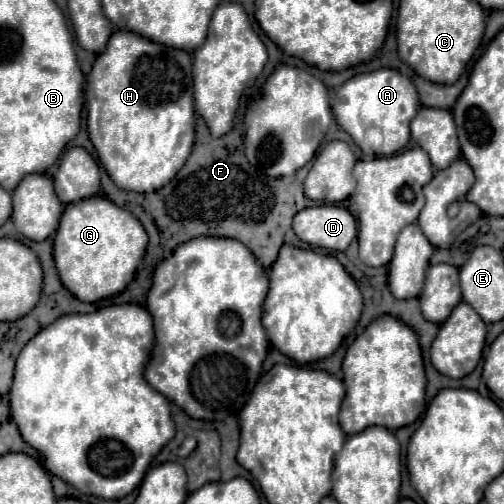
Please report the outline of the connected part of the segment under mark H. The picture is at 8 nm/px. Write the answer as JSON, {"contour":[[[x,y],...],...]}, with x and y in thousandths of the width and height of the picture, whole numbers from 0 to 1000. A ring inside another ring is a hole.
{"contour":[[[228,62],[173,153],[173,260],[198,327],[236,375],[300,383],[327,371],[379,308],[387,280],[387,212],[379,109],[327,93],[260,62]]]}

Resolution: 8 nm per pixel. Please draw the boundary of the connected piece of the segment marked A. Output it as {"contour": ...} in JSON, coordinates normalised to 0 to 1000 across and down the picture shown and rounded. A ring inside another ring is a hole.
{"contour":[[[748,137],[685,161],[665,181],[661,228],[728,308],[780,308],[812,284],[812,244],[831,216],[823,169],[784,137]]]}

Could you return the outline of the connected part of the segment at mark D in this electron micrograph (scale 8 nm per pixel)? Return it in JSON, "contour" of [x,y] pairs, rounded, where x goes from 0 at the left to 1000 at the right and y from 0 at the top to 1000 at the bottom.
{"contour":[[[629,407],[585,427],[581,458],[609,486],[685,498],[708,466],[708,438],[685,411]]]}

